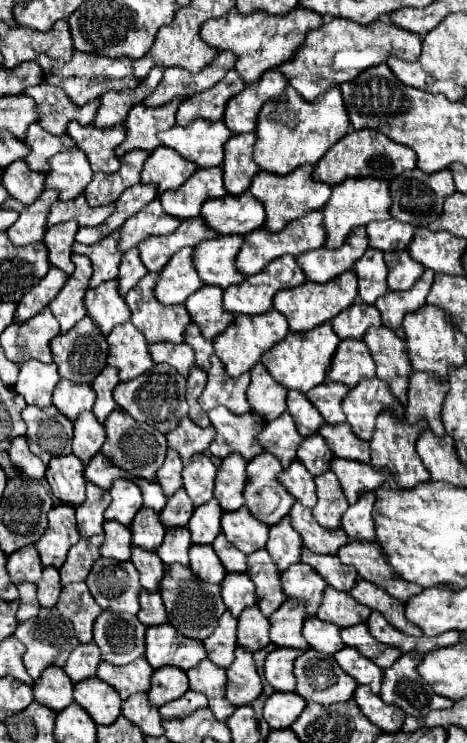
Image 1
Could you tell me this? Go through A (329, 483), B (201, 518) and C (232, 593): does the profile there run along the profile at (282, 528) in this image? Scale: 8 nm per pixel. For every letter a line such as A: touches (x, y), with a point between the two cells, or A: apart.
A: apart
B: apart
C: apart

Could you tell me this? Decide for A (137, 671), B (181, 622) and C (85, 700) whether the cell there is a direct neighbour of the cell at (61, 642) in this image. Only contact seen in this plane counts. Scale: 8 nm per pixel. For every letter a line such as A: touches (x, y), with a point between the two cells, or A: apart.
A: apart
B: apart
C: apart

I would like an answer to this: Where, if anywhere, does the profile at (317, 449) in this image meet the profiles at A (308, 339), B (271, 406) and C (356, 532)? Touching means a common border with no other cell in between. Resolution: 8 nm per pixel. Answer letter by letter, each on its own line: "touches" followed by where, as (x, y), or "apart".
A: apart
B: apart
C: apart

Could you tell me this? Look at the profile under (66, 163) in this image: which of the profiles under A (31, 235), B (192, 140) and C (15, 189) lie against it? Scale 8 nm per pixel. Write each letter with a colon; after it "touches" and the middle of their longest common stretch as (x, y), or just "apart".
A: touches (55, 190)
B: apart
C: touches (43, 181)

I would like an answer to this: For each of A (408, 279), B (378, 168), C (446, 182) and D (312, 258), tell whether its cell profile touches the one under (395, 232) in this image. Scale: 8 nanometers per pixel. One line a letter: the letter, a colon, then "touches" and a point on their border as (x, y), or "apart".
A: touches (395, 250)
B: apart
C: touches (402, 222)
D: touches (367, 236)

